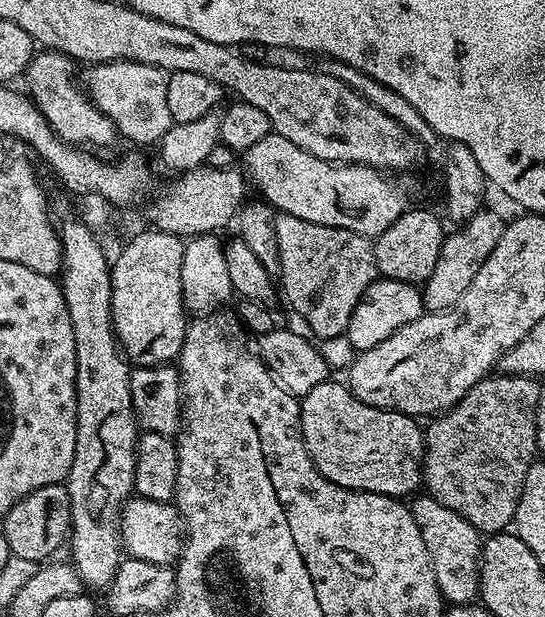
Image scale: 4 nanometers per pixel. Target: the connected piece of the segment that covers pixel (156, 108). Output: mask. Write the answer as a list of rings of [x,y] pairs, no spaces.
[[[115,59],[111,63],[97,63],[88,71],[91,71],[88,73],[87,79],[91,82],[89,91],[94,102],[114,121],[118,134],[122,138],[124,135],[131,142],[131,145],[139,145],[135,143],[151,143],[151,145],[155,145],[165,137],[165,133],[173,124],[169,113],[169,101],[165,97],[167,75],[164,72],[153,65],[145,65],[137,61],[125,61],[124,59]]]

